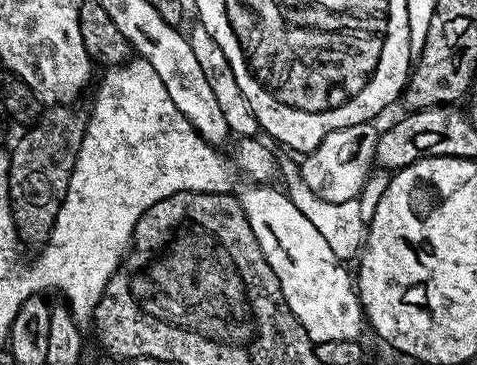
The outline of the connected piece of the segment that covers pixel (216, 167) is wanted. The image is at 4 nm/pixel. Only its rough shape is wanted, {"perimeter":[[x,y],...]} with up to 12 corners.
{"perimeter":[[139,57],[107,68],[52,229],[91,320],[146,209],[231,192]]}

